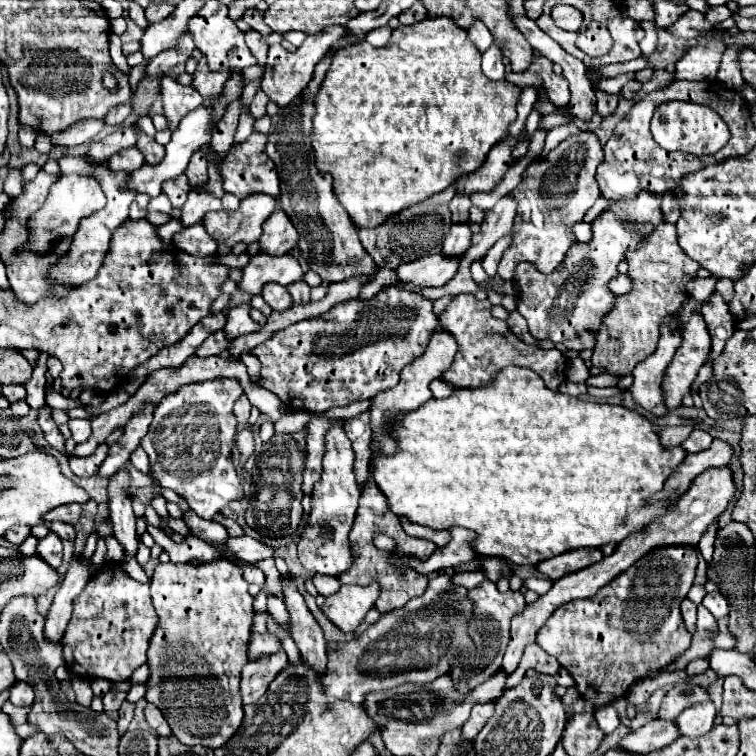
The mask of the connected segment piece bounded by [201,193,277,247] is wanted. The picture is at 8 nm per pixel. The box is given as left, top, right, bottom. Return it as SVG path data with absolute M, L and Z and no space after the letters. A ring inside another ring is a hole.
M249 195L241 201L237 211L217 211L207 213L201 219L205 231L217 241L227 247L237 243L255 243L261 235L261 225L265 219L275 211L277 199L269 195Z

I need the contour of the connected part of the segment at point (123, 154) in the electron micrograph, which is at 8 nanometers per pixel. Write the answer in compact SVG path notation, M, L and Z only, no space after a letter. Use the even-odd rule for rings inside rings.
M129 147L129 149L123 149L117 155L113 155L107 161L107 167L111 171L127 171L127 173L131 173L131 171L139 169L143 163L145 163L143 155L139 155L139 151L135 151L135 147Z

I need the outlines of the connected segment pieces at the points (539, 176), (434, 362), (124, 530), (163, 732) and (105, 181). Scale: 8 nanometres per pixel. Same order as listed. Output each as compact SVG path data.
M581 131L579 135L571 135L561 141L547 153L545 161L531 163L523 181L511 193L515 195L519 207L515 227L511 229L511 245L503 253L497 269L497 275L503 281L513 281L515 265L523 261L533 263L543 273L551 273L559 263L563 263L571 243L577 241L571 227L583 221L585 213L601 195L595 179L595 169L601 161L603 145L597 141L595 133Z
M437 329L431 337L431 343L427 347L427 351L415 359L415 363L411 363L409 367L405 367L401 371L401 381L389 389L389 391L383 391L381 395L377 395L373 399L373 405L369 409L371 413L371 427L373 431L381 429L381 423L383 423L383 415L405 415L405 411L415 411L419 405L423 405L425 401L429 401L433 395L431 395L431 389L429 389L429 383L433 379L439 379L443 375L445 369L451 367L453 359L455 359L455 353L457 353L457 345L455 345L455 339L451 339L449 333Z
M125 469L117 471L111 479L109 479L109 511L111 511L111 525L113 525L113 537L121 543L125 557L121 561L121 565L125 567L127 575L133 575L133 579L139 581L149 581L145 571L141 569L141 565L137 563L135 555L137 555L137 533L135 533L135 515L131 509L131 499L129 499L129 473Z
M147 703L147 707L145 707L145 719L147 719L147 723L157 731L157 735L161 735L161 737L171 735L171 729L169 729L163 713L161 713L155 705Z
M61 157L57 163L61 167L61 173L83 173L83 175L89 173L91 177L97 177L101 187L103 187L103 193L107 195L107 205L101 211L97 211L95 215L91 215L87 219L81 219L79 229L73 235L73 243L71 243L69 251L53 263L53 271L47 275L49 283L73 287L73 285L81 285L81 283L85 283L97 275L97 269L101 267L103 257L109 249L111 233L115 227L119 227L119 223L123 223L123 219L127 219L129 205L133 203L135 193L133 191L121 191L121 185L125 185L129 181L127 173L111 173L111 171L105 171L99 167L89 167L89 163L85 163L81 157Z

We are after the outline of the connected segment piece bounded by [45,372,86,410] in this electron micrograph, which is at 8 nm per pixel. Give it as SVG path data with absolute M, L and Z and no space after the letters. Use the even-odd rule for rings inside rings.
M46 372L45 374L46 382L47 382L47 388L45 392L45 400L46 403L53 409L61 409L61 410L68 410L75 407L85 407L86 404L82 403L79 398L70 398L67 399L62 394L59 394L59 392L55 391L55 389L52 387L54 379L51 377L49 372Z

